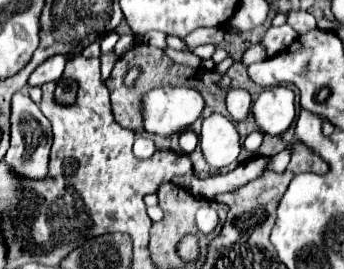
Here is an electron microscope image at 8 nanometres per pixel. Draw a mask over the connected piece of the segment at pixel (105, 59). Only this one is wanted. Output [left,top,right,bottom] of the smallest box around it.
[100,52,118,81]

